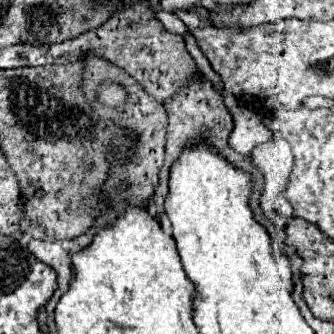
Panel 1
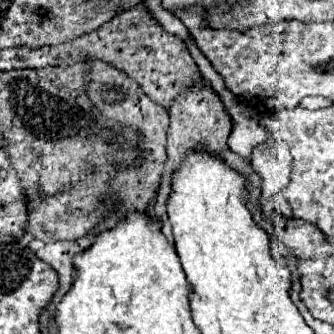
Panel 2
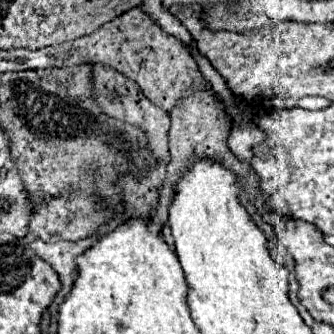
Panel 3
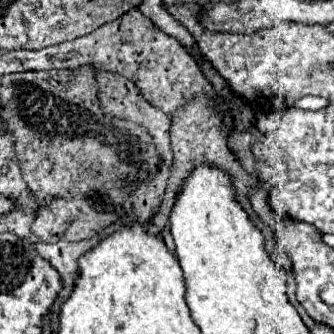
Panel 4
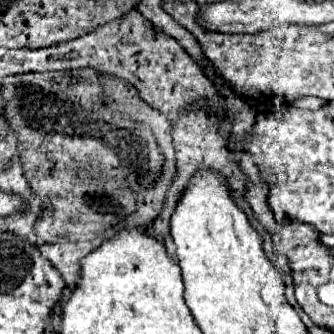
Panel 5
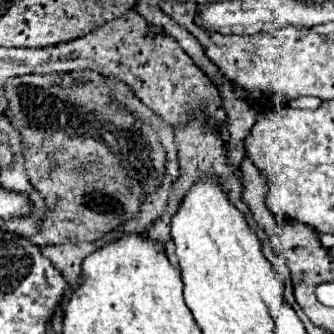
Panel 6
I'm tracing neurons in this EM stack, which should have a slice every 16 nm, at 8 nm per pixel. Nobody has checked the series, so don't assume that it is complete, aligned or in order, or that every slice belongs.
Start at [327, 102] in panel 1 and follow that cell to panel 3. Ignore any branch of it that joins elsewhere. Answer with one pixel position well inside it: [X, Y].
[310, 103]

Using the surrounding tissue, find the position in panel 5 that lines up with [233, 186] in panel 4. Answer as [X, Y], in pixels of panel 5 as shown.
[233, 186]

